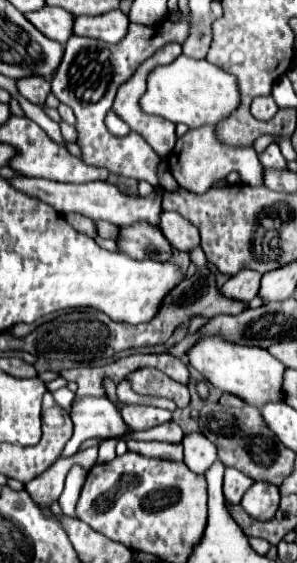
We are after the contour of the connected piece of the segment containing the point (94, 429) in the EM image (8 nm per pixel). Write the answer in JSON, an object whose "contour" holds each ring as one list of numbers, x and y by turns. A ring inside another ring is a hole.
{"contour":[[79,397,73,401,69,415,75,423,75,433,61,457,75,455,79,445,91,437,123,437,127,433,119,409,107,397]]}

